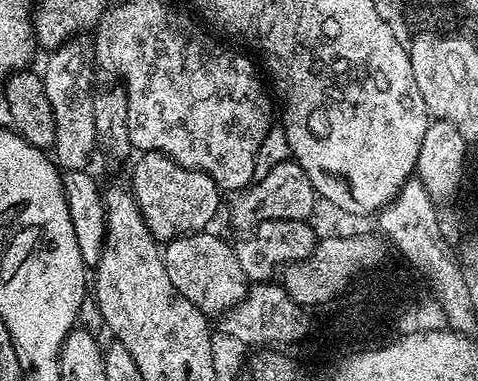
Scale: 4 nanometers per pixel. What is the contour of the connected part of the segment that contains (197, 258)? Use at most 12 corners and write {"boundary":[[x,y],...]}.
{"boundary":[[212,233],[172,239],[169,281],[219,317],[249,287],[232,244]]}

